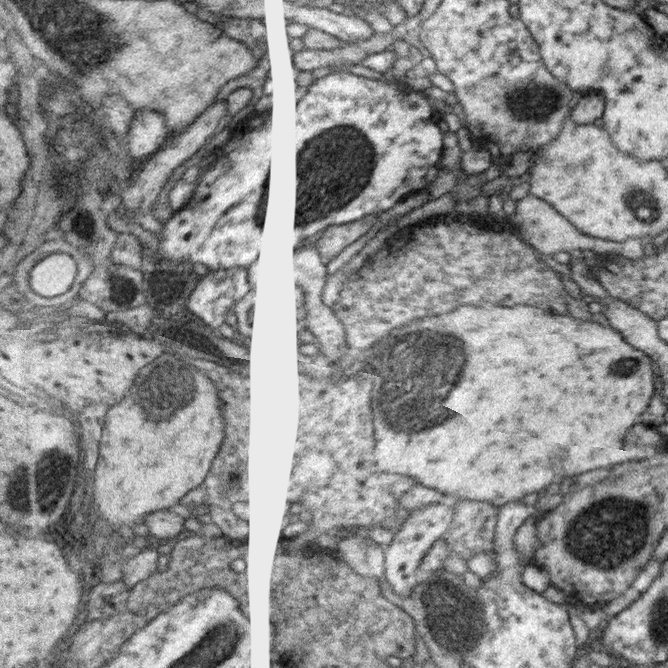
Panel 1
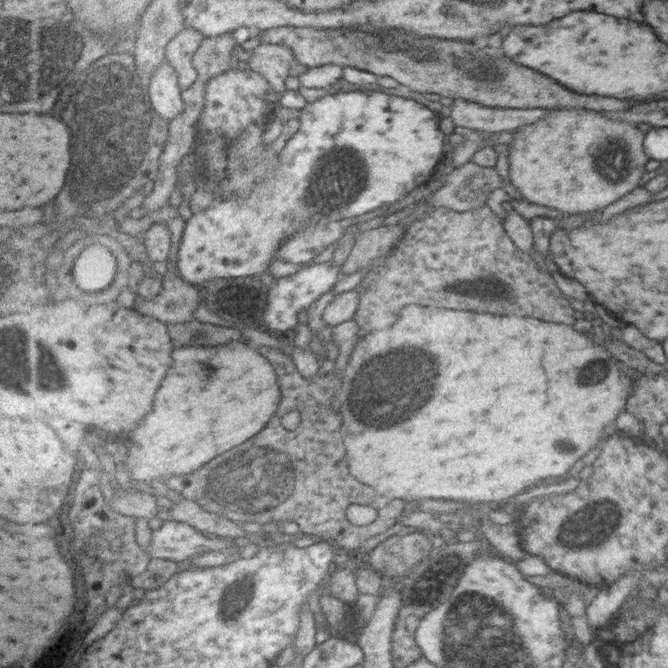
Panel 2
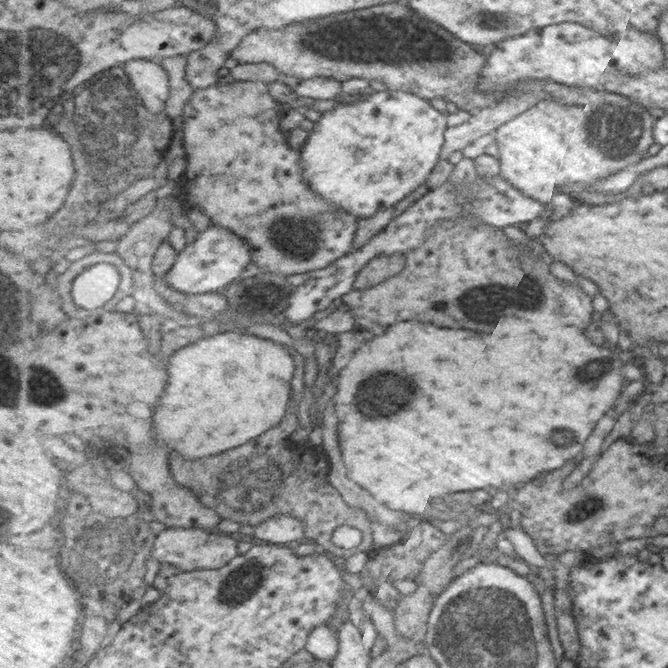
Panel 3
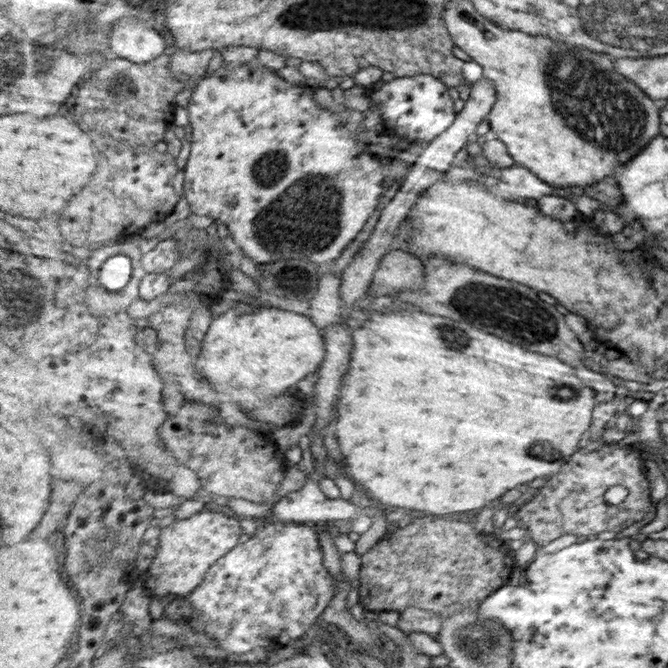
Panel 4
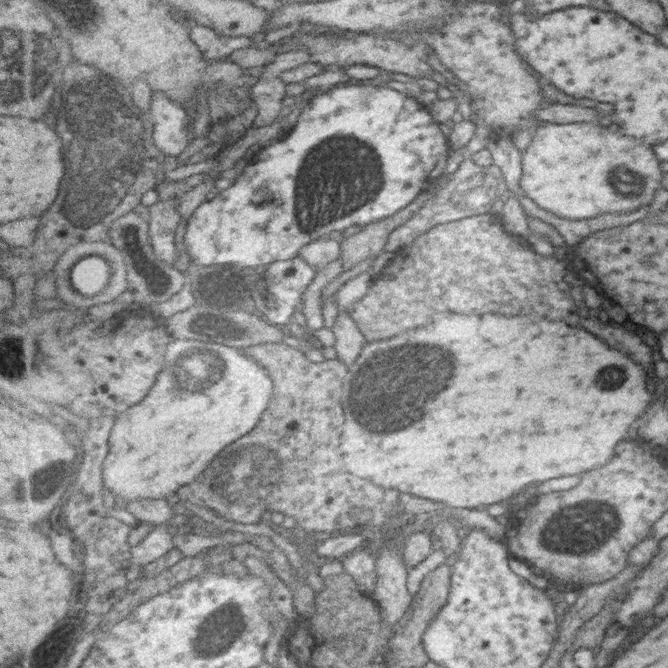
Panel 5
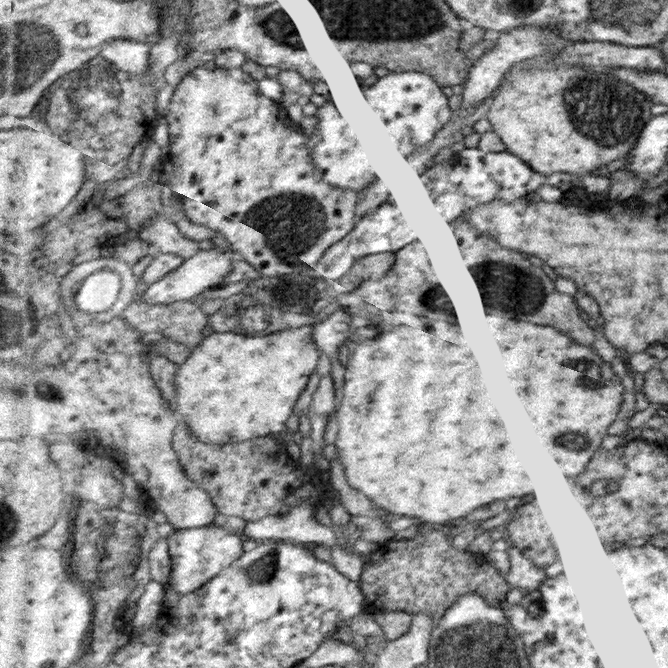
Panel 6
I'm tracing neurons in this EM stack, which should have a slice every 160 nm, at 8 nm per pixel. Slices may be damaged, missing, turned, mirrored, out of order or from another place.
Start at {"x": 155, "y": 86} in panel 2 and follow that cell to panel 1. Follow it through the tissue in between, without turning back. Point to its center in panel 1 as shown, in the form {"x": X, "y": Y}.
{"x": 148, "y": 138}

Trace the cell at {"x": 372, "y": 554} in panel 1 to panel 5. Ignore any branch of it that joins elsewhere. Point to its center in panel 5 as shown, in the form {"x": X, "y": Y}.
{"x": 362, "y": 567}

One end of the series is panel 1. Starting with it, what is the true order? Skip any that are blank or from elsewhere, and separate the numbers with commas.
1, 5, 2, 3, 6, 4

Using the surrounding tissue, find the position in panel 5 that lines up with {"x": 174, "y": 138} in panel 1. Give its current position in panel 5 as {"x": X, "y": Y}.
{"x": 195, "y": 148}

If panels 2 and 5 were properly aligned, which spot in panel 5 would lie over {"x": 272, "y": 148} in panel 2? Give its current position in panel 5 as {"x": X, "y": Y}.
{"x": 274, "y": 149}

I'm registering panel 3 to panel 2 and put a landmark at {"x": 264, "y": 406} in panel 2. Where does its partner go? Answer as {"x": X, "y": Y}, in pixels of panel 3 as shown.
{"x": 263, "y": 406}

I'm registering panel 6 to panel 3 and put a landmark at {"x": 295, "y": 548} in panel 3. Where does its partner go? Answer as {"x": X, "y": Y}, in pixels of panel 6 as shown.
{"x": 300, "y": 550}

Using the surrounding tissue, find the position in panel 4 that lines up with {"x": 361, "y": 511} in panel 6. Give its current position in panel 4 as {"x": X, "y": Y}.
{"x": 368, "y": 503}

